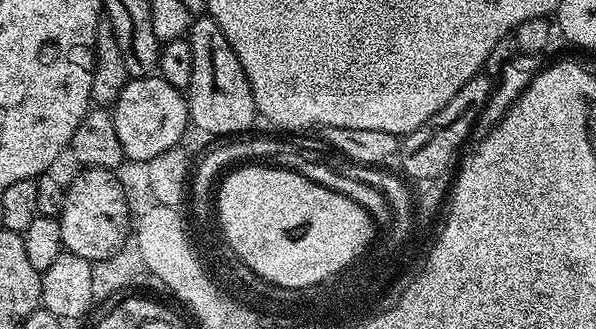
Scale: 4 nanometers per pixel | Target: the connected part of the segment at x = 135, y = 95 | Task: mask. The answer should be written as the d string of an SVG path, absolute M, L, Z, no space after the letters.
M160 74L151 76L138 76L130 78L123 86L117 101L112 106L113 121L115 122L115 135L119 138L119 146L123 148L126 161L141 160L147 162L151 158L163 154L163 150L171 150L182 143L185 131L190 131L189 101L186 93L180 88L171 86Z

